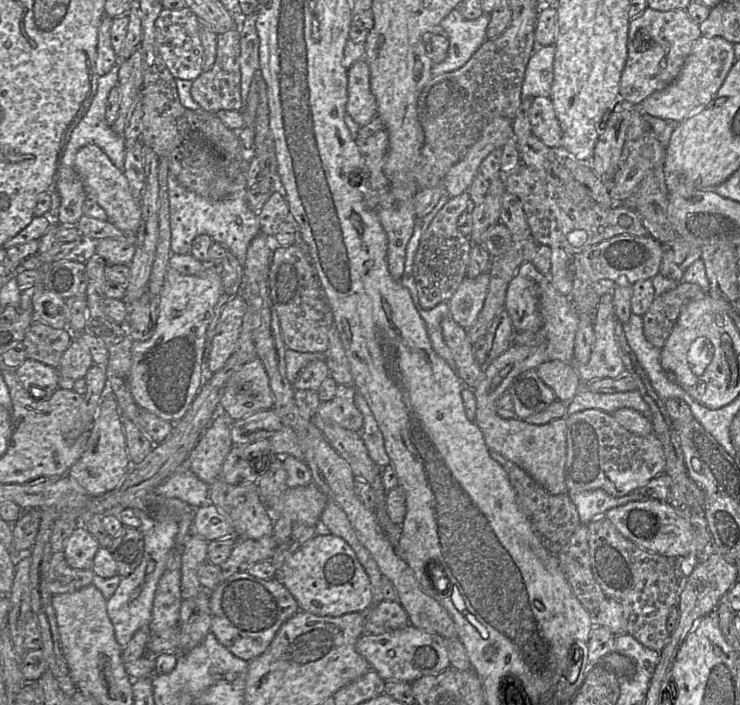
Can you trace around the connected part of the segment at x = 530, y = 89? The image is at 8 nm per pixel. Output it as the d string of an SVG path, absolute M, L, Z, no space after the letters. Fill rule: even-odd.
M538 46L531 55L525 70L521 97L550 97L553 82L555 46Z

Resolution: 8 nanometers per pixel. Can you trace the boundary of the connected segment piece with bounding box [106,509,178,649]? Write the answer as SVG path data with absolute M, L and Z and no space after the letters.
M138 509L133 511L141 520L139 530L144 537L143 559L132 574L121 579L118 588L106 604L108 616L114 627L116 641L122 649L131 641L138 629L150 626L157 585L166 571L169 552L175 545L175 537L178 533L178 523L175 520L159 522L151 519L143 511Z

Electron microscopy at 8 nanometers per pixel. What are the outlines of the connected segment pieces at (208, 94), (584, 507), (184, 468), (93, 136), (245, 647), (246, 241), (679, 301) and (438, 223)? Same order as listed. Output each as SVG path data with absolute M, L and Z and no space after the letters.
M238 27L217 35L217 56L213 67L202 72L191 87L192 98L208 112L220 110L243 110L241 98L240 31Z
M601 489L583 492L568 492L568 495L575 504L580 522L583 525L588 525L593 521L604 518L606 512L612 508L625 505L632 501L652 499L643 496L637 490L622 497L614 497Z
M187 459L172 475L154 488L153 492L165 497L178 498L193 508L198 508L208 502L208 486L192 472Z
M114 65L113 68L105 75L100 76L97 80L97 90L91 102L91 105L72 130L70 137L64 148L61 157L60 165L74 167L75 156L78 150L88 144L97 145L109 157L111 162L121 171L124 172L125 166L125 139L123 135L117 134L106 121L107 99L110 91L118 84L119 65Z
M248 571L233 574L209 592L209 606L211 611L210 631L234 656L247 662L264 653L282 624L299 611L296 600L280 581L256 578Z
M254 146L245 150L245 167L232 185L232 193L218 201L209 200L185 188L174 174L168 174L168 196L170 208L171 251L184 255L191 253L193 240L201 234L209 235L233 253L243 266L250 242L261 232L258 213L247 204L247 167L254 156Z
M679 282L673 290L662 293L655 297L647 312L642 316L643 333L646 340L662 349L680 315L681 309L689 302L702 298L706 292L697 284Z
M467 191L450 198L435 215L421 238L414 258L413 275L420 304L424 309L432 309L441 302L448 302L466 277L472 243L459 232L457 220L471 204Z

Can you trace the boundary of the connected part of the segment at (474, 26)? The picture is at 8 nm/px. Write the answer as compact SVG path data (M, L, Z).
M458 8L453 9L439 24L447 33L449 47L446 58L434 64L433 76L451 72L465 65L486 40L491 14L483 14L475 20L465 19Z

